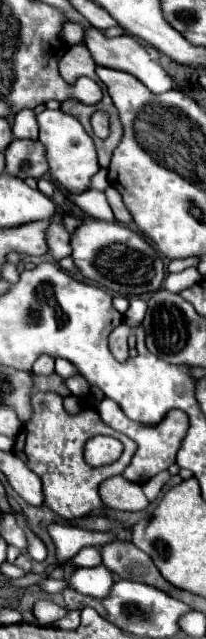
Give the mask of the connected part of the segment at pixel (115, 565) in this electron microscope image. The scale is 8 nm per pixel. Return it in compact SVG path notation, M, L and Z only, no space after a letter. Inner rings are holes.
M132 541L108 543L100 549L100 555L102 555L102 565L106 565L112 573L118 573L122 579L134 579L134 581L148 583L148 585L160 587L162 591L170 595L176 595L176 599L182 599L184 591L168 583L160 575L150 555L146 555L144 551L138 551L138 547Z

